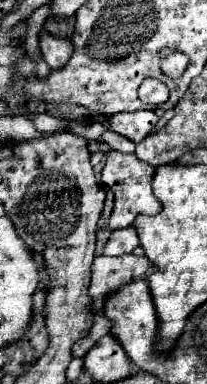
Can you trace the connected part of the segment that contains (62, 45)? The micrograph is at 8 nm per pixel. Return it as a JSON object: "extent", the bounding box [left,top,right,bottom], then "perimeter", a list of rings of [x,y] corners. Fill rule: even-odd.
{"extent":[40,32,72,70],"perimeter":[[[42,32],[40,50],[42,50],[42,58],[50,66],[50,70],[60,70],[60,68],[64,68],[64,64],[68,64],[70,56],[72,56],[72,42],[54,38],[52,34]]]}

